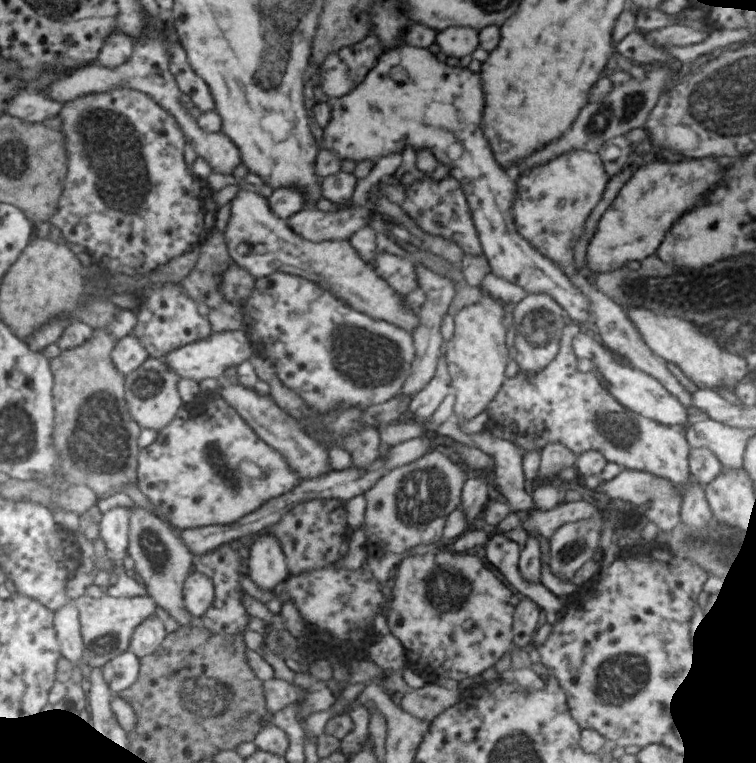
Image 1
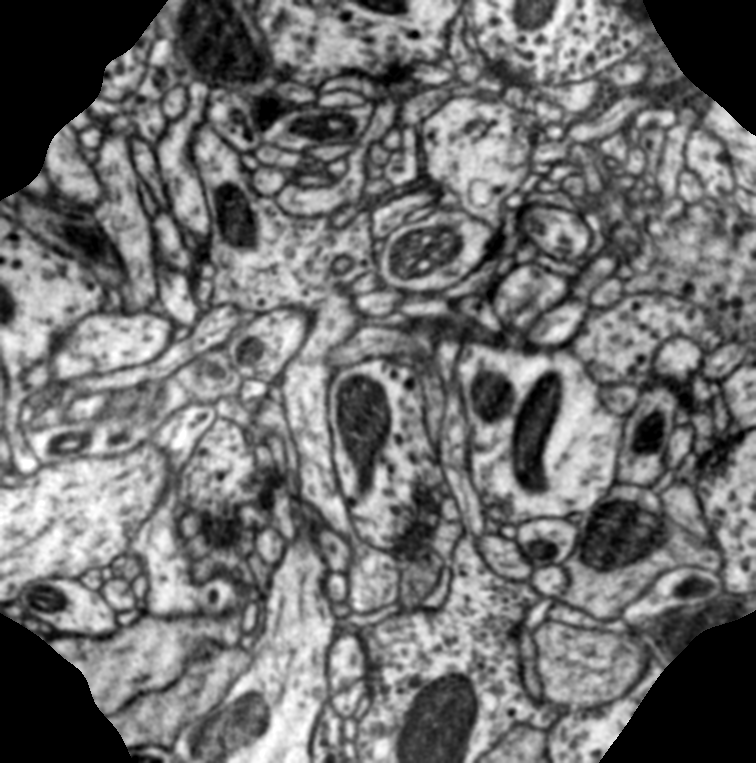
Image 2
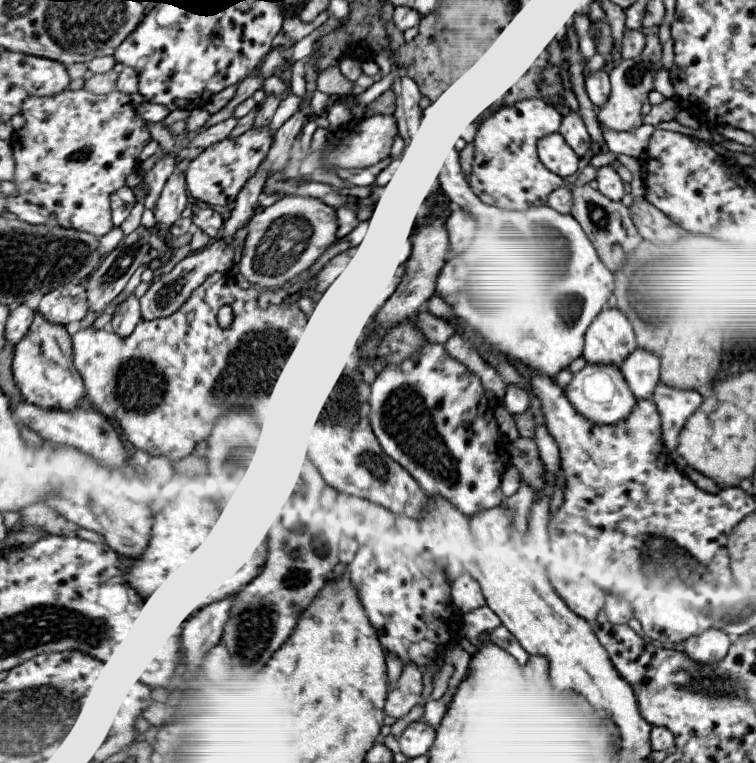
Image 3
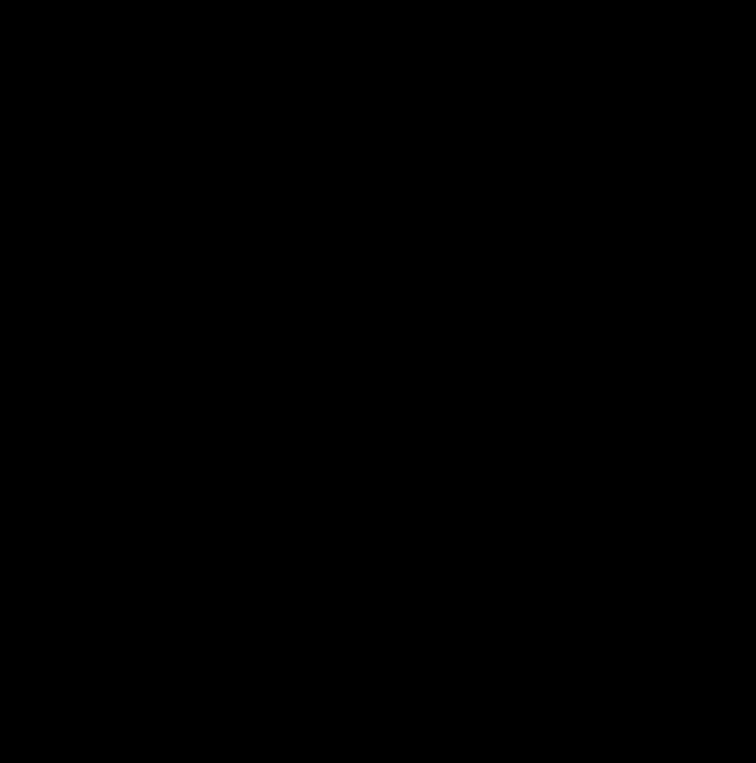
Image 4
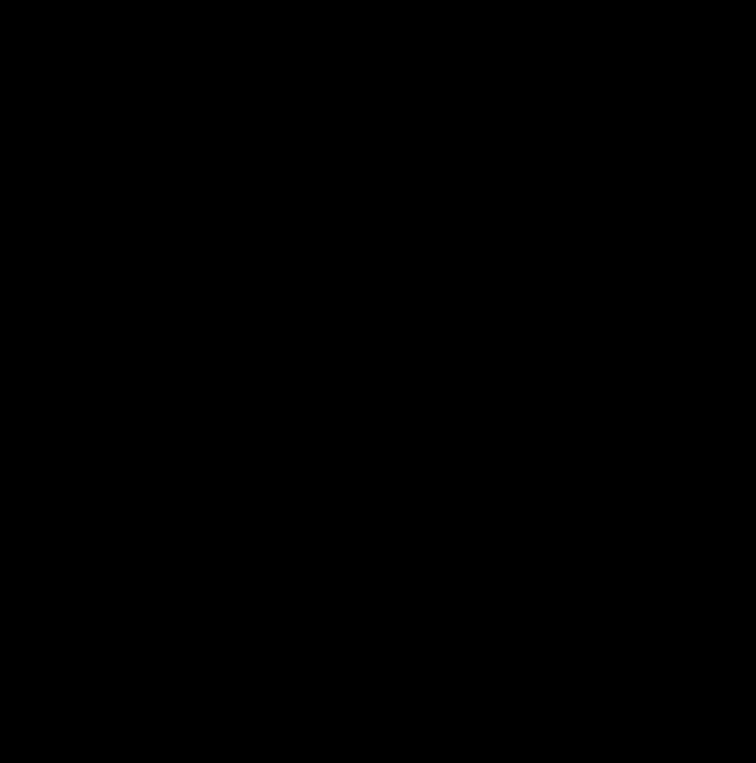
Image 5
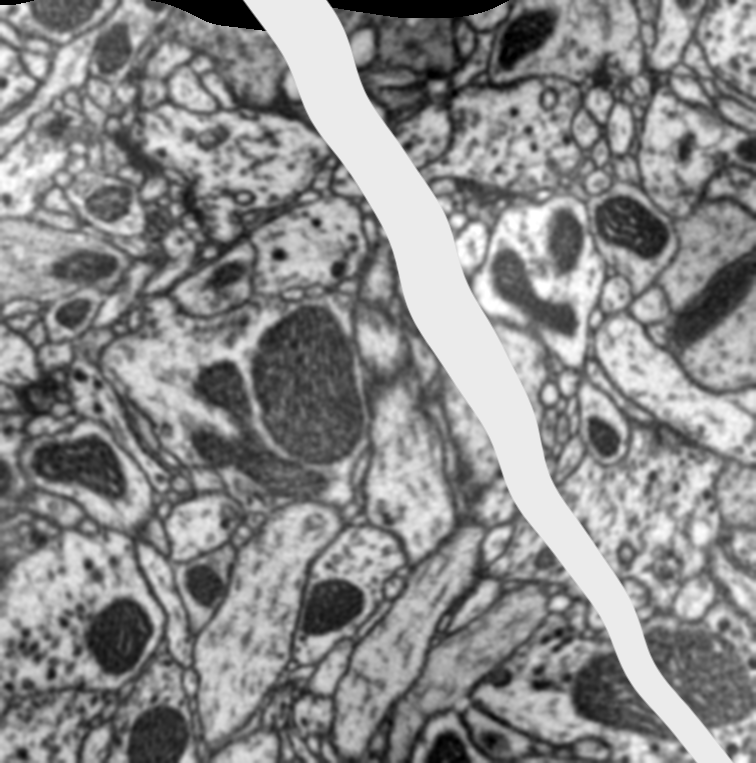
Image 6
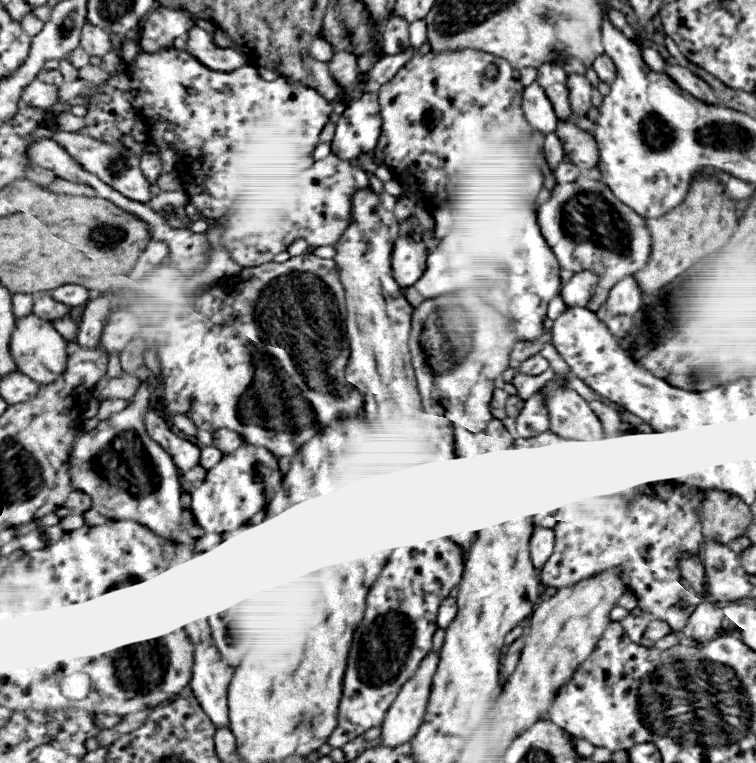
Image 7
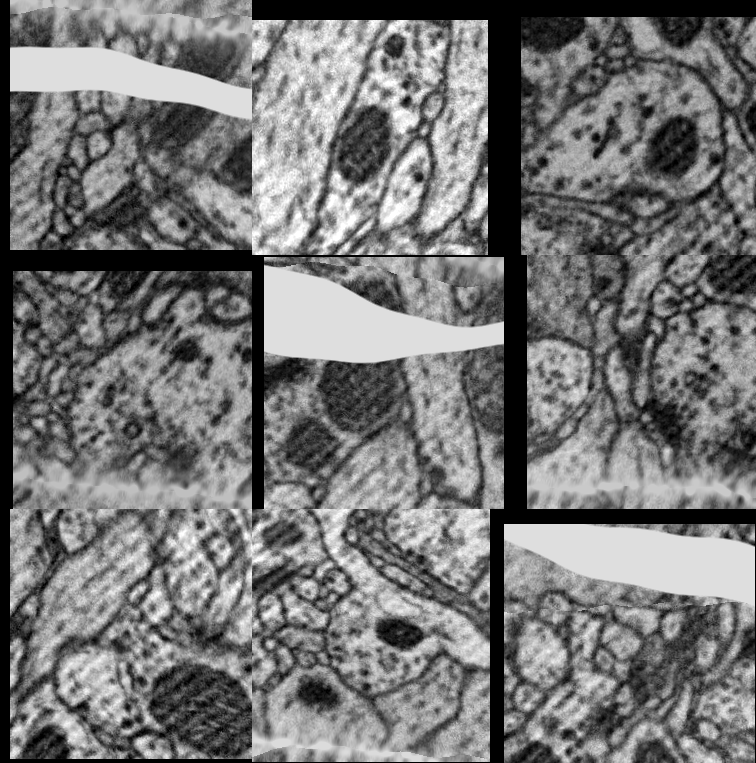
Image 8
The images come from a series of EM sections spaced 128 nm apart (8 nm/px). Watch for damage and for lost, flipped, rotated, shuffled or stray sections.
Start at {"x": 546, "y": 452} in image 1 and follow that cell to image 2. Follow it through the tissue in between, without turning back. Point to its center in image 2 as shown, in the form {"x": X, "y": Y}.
{"x": 314, "y": 203}

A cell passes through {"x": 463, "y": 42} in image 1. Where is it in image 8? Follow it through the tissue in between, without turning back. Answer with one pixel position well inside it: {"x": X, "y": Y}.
{"x": 402, "y": 203}

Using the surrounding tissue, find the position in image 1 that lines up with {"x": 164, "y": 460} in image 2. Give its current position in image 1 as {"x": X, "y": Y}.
{"x": 491, "y": 178}

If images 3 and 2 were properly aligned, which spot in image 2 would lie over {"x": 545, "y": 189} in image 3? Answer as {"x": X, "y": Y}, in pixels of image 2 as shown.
{"x": 633, "y": 383}

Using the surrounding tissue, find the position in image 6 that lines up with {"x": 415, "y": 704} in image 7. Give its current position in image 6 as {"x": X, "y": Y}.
{"x": 348, "y": 654}

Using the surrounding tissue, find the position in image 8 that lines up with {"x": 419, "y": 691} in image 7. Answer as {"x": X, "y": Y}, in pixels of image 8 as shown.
{"x": 404, "y": 187}

